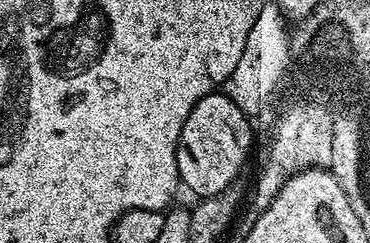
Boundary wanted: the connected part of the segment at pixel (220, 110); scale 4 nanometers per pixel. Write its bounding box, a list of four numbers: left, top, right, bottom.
[177,91,252,197]

